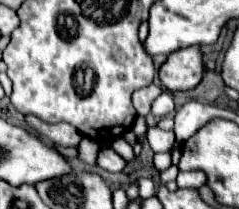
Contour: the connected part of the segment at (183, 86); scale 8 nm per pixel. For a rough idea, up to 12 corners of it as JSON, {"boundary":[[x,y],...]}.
{"boundary":[[197,46],[169,54],[159,68],[169,92],[191,90],[203,78]]}

